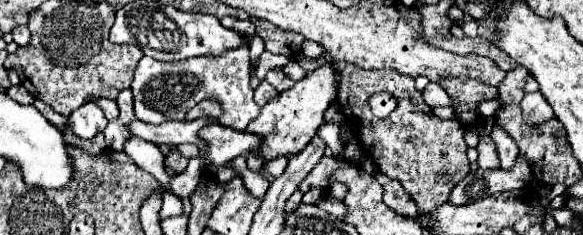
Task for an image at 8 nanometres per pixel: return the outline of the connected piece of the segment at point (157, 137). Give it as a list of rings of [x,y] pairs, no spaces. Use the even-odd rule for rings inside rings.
[[[139,119],[131,121],[129,131],[133,137],[139,137],[143,141],[149,141],[153,145],[161,145],[161,143],[169,143],[169,145],[181,145],[181,143],[195,143],[201,149],[201,155],[205,157],[205,147],[203,141],[195,139],[197,137],[197,129],[205,127],[207,123],[215,123],[215,119],[197,119],[197,121],[167,121],[161,125],[149,125],[149,123],[141,123]]]

